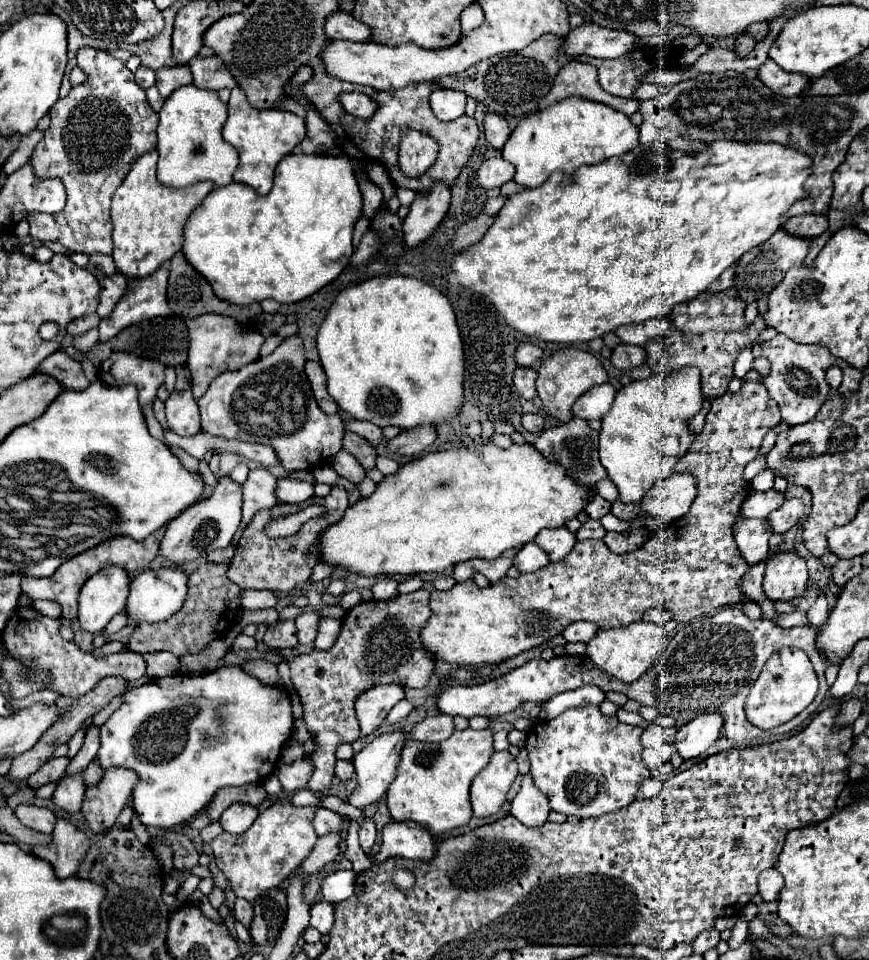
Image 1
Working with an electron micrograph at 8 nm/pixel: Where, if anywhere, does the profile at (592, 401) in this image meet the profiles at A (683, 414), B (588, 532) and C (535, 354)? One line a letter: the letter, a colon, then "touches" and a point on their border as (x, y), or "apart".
A: touches (611, 405)
B: apart
C: apart

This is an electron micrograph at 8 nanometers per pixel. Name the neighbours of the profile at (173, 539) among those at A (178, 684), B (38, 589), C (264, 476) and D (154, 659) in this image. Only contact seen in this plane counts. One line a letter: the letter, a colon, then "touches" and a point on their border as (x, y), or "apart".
A: apart
B: touches (161, 540)
C: touches (242, 502)
D: apart

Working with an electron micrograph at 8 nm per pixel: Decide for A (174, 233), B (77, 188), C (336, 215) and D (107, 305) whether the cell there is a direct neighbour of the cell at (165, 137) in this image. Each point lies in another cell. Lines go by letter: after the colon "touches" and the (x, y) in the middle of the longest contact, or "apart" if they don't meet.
A: touches (170, 186)
B: touches (156, 129)
C: touches (223, 186)
D: apart

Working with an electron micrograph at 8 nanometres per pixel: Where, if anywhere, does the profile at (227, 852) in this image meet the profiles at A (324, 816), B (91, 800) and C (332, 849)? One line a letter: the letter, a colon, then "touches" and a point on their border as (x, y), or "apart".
A: touches (312, 824)
B: apart
C: touches (308, 854)

